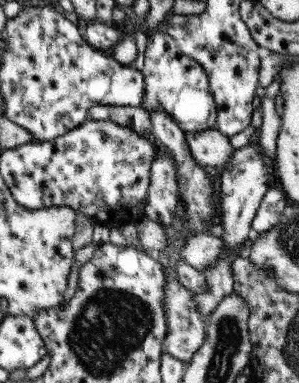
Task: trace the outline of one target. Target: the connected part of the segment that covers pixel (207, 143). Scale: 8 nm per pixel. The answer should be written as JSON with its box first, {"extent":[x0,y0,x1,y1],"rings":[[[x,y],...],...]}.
{"extent":[184,128,232,168],"rings":[[[215,128],[204,131],[184,132],[184,139],[192,160],[200,166],[224,168],[232,159],[232,147],[226,135]]]}

